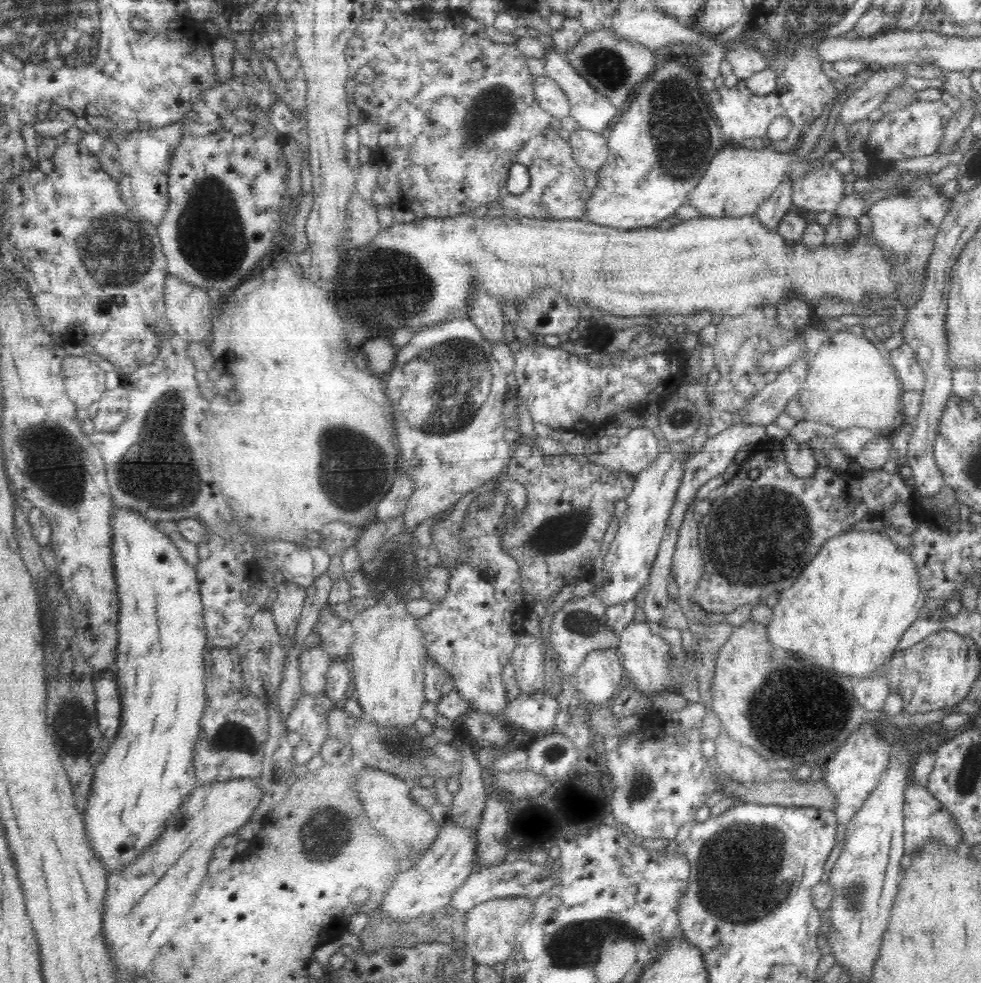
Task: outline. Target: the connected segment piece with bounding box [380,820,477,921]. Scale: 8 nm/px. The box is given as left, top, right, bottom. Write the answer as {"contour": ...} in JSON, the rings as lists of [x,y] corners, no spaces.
{"contour":[[[444,820],[442,830],[438,832],[428,852],[424,852],[414,867],[400,869],[393,879],[394,884],[386,891],[380,904],[382,906],[380,914],[388,912],[388,918],[392,921],[408,921],[450,905],[454,892],[473,872],[473,854],[477,848],[476,836]]]}

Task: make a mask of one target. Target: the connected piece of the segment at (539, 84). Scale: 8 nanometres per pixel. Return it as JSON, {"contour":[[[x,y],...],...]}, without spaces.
{"contour":[[[546,75],[534,78],[534,94],[539,106],[548,111],[555,124],[567,120],[570,112],[570,103],[561,86]]]}

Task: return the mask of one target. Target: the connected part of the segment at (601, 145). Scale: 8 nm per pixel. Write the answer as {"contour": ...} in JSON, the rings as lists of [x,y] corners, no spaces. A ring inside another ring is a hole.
{"contour":[[[579,127],[568,136],[574,162],[584,172],[598,179],[598,170],[607,162],[608,147],[606,135],[594,134]]]}

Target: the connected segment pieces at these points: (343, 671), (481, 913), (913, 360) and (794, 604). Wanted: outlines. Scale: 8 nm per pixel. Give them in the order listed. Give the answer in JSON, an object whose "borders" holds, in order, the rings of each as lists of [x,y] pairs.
{"borders":[[[[332,660],[327,674],[325,696],[335,703],[337,707],[352,694],[353,675],[348,662],[344,660]]],[[[494,898],[474,906],[467,912],[465,952],[468,962],[486,967],[506,962],[512,956],[520,927],[532,916],[533,901],[527,898]]],[[[904,343],[900,348],[892,352],[888,352],[893,367],[898,371],[902,387],[906,391],[922,391],[926,386],[926,375],[924,369],[920,365],[920,361],[916,358],[916,354],[912,348]]],[[[870,526],[858,528],[830,538],[830,540],[822,546],[820,552],[816,554],[814,560],[804,568],[804,572],[800,574],[800,578],[794,582],[794,585],[790,586],[788,590],[777,591],[777,596],[771,603],[773,615],[770,624],[767,626],[768,636],[770,642],[778,649],[798,652],[798,654],[800,654],[804,660],[808,660],[808,662],[814,662],[814,664],[824,666],[824,668],[832,668],[832,670],[842,672],[842,674],[846,674],[846,676],[856,676],[856,679],[862,679],[880,670],[888,663],[888,660],[894,656],[898,642],[902,640],[904,632],[921,617],[920,612],[928,599],[928,593],[926,593],[926,589],[922,587],[922,583],[920,583],[920,573],[918,573],[918,569],[916,569],[916,559],[914,559],[914,555],[910,553],[910,550],[907,549],[904,541],[894,543],[888,534],[882,534],[882,532]]]]}

